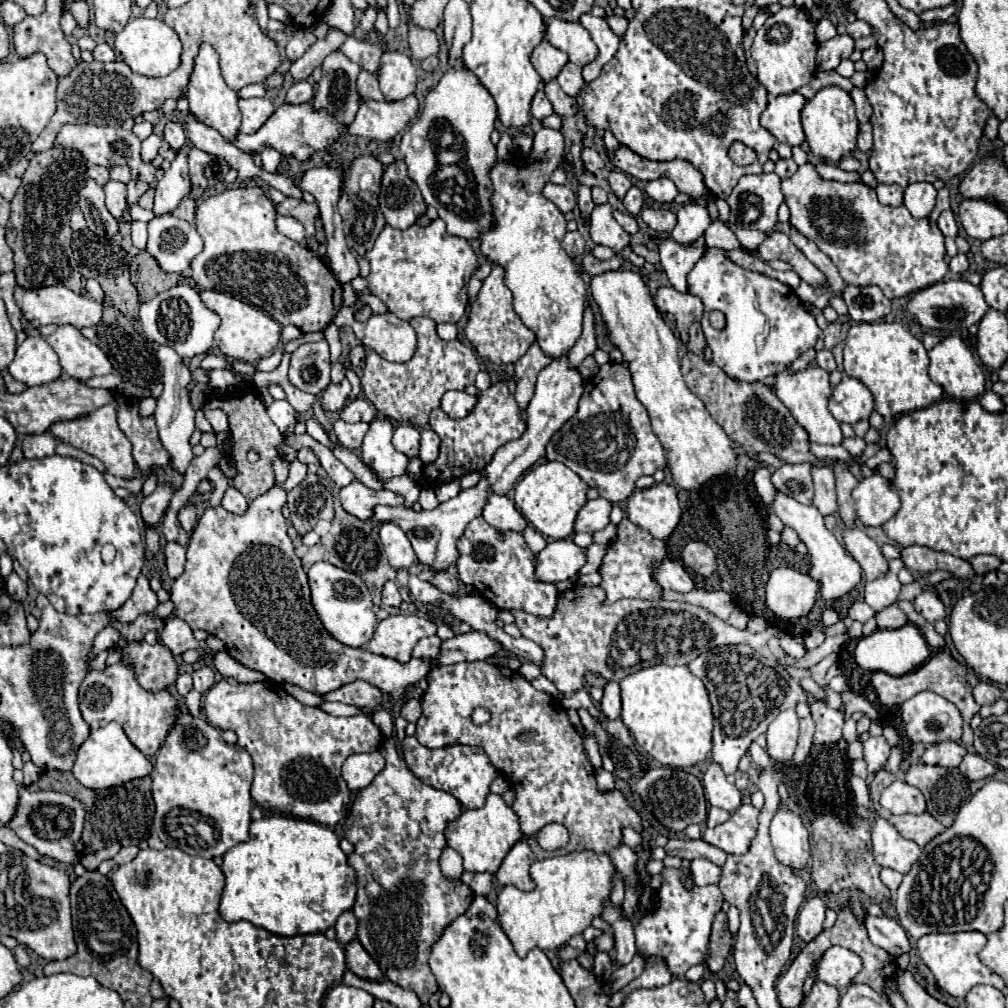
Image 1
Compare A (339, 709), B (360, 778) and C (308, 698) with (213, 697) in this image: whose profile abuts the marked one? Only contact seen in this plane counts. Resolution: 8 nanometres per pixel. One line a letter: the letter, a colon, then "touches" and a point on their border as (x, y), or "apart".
A: touches (340, 715)
B: touches (343, 764)
C: touches (297, 699)

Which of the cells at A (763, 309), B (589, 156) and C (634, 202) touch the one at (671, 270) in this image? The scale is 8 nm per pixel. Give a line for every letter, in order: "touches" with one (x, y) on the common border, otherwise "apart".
A: touches (691, 269)
B: apart
C: apart

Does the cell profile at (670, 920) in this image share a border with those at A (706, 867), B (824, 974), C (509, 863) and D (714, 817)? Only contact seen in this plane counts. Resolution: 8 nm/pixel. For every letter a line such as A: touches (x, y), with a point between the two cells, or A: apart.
A: touches (705, 885)
B: apart
C: apart
D: apart

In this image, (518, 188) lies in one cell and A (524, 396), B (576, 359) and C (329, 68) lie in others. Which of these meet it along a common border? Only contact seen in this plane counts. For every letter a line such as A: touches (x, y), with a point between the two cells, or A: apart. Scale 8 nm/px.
A: touches (543, 350)
B: touches (581, 328)
C: apart

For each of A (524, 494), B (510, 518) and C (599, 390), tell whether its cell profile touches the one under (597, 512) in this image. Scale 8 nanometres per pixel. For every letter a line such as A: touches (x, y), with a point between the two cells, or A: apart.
A: touches (577, 514)
B: apart
C: touches (606, 499)

